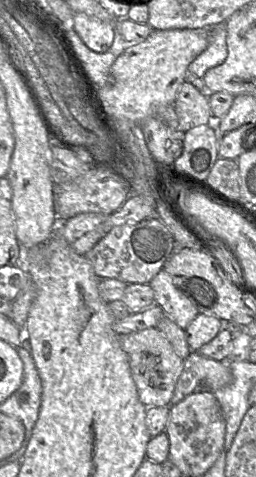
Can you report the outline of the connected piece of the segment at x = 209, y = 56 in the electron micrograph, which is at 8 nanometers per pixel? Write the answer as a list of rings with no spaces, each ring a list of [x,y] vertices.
[[[220,23],[207,31],[208,47],[188,66],[188,71],[199,78],[203,78],[209,69],[223,64],[228,56],[226,24]]]

